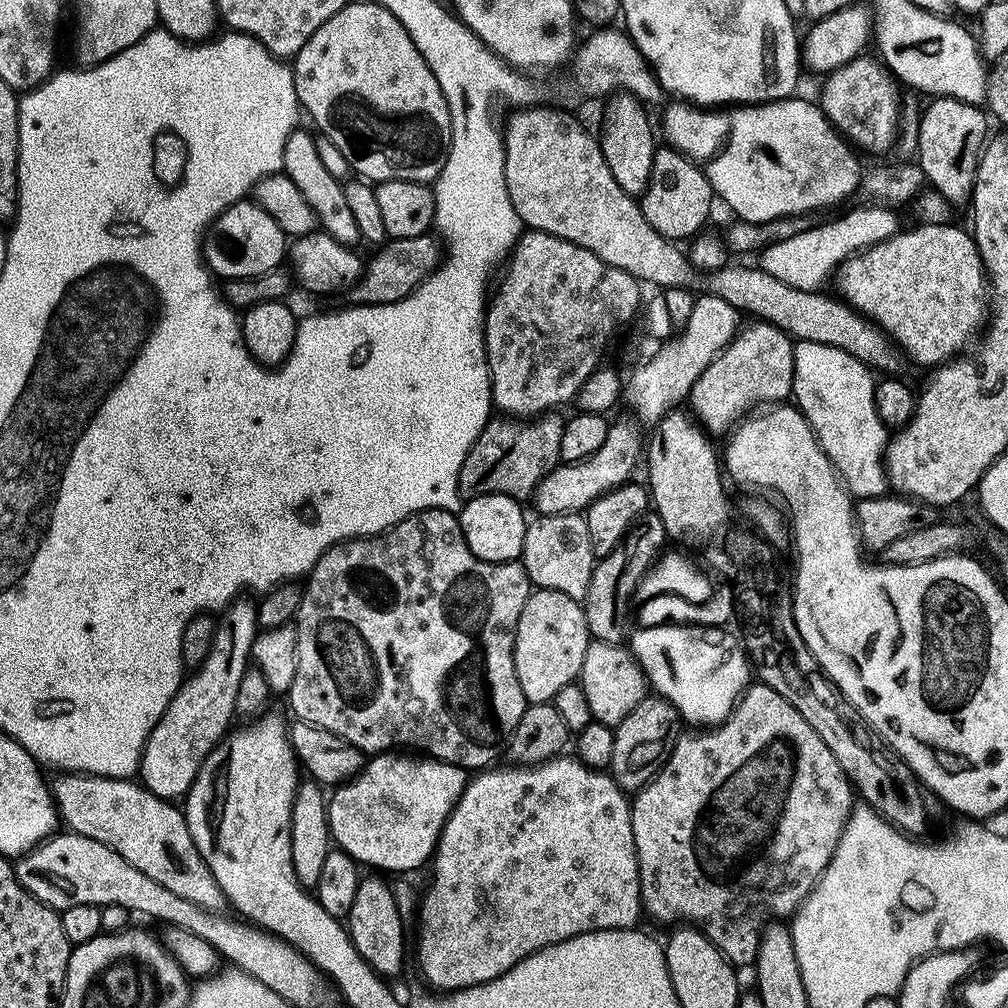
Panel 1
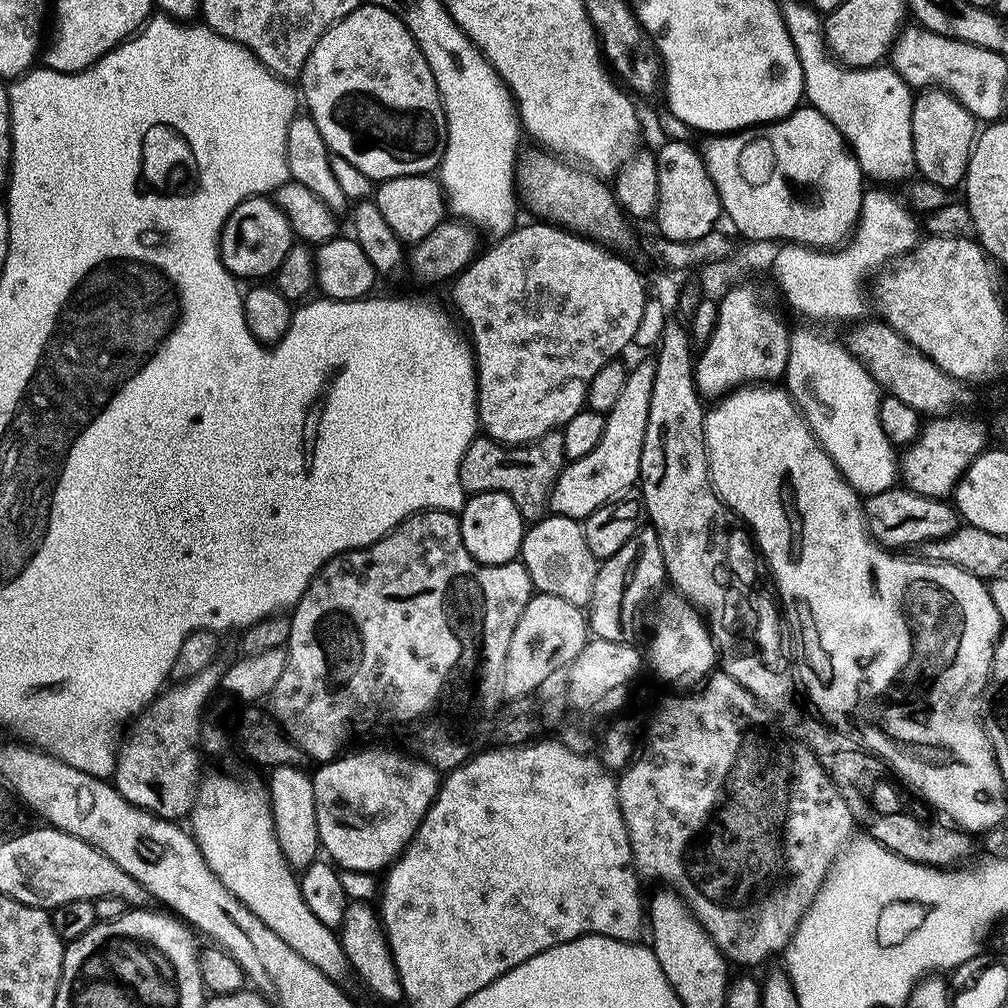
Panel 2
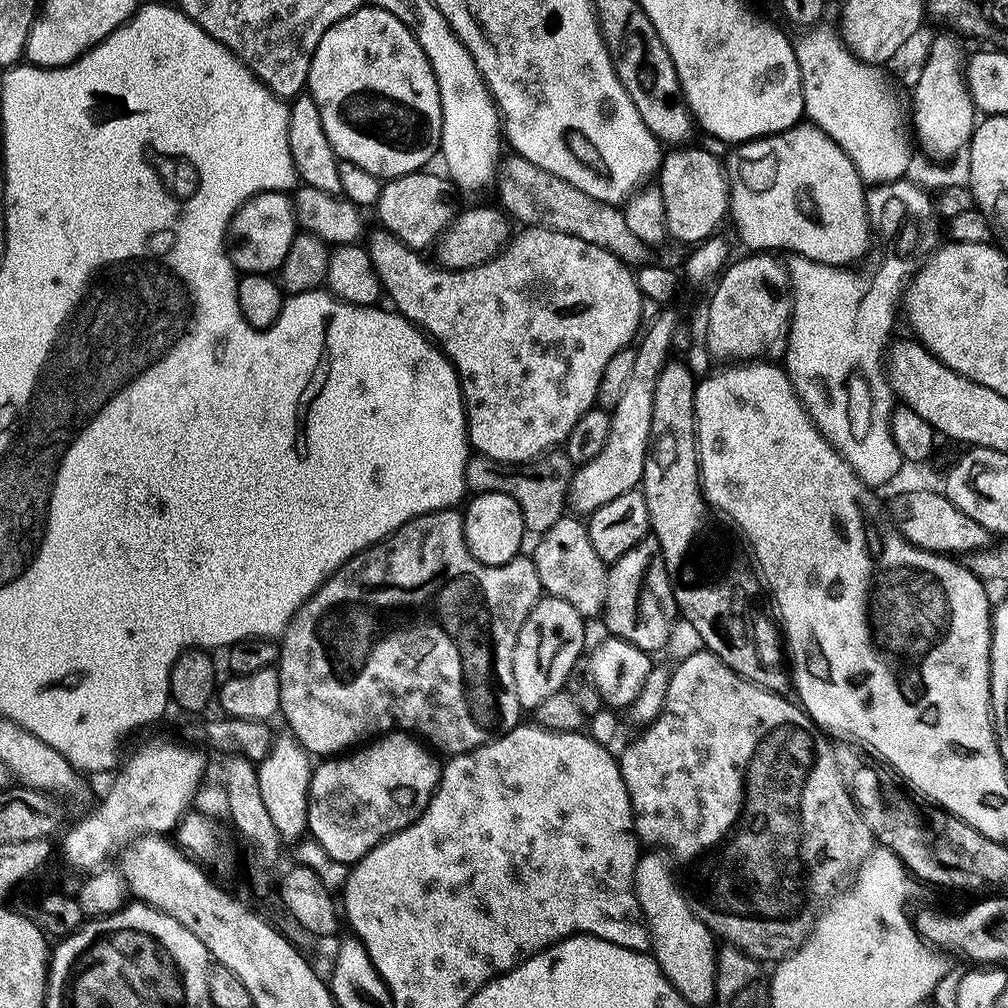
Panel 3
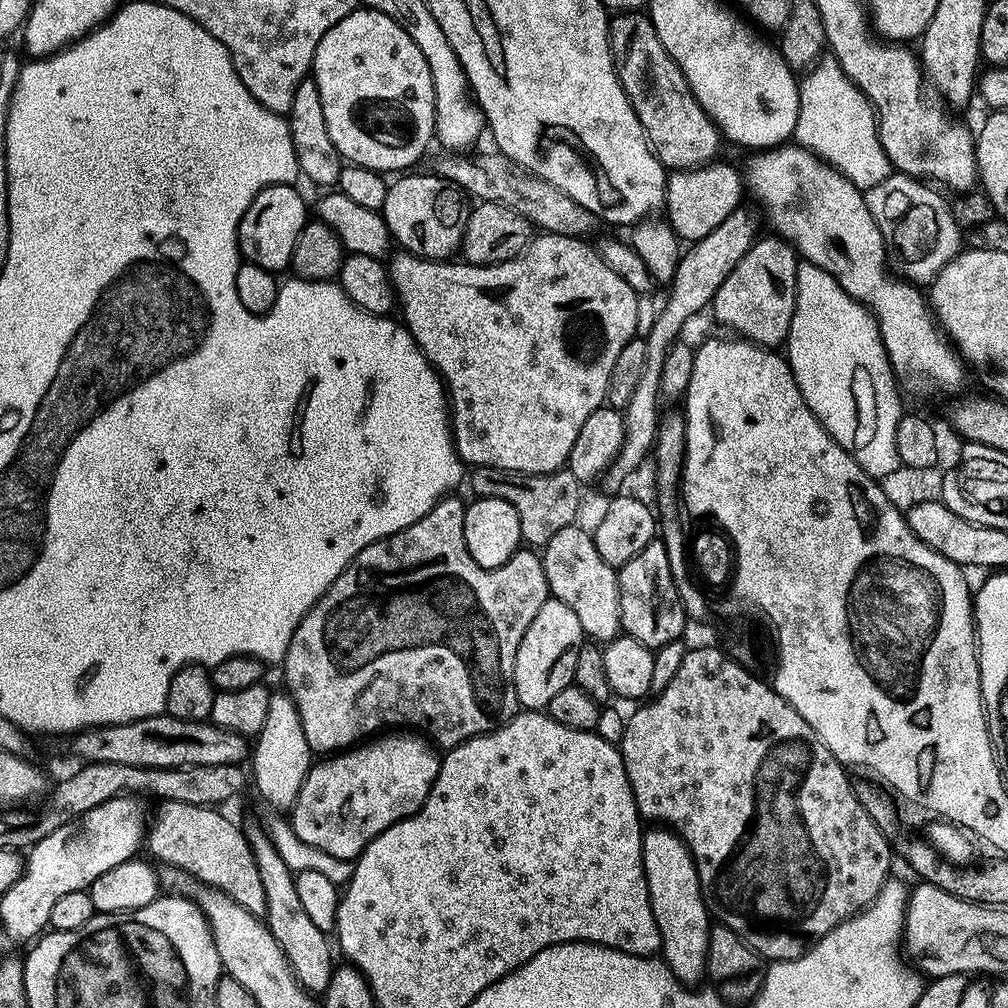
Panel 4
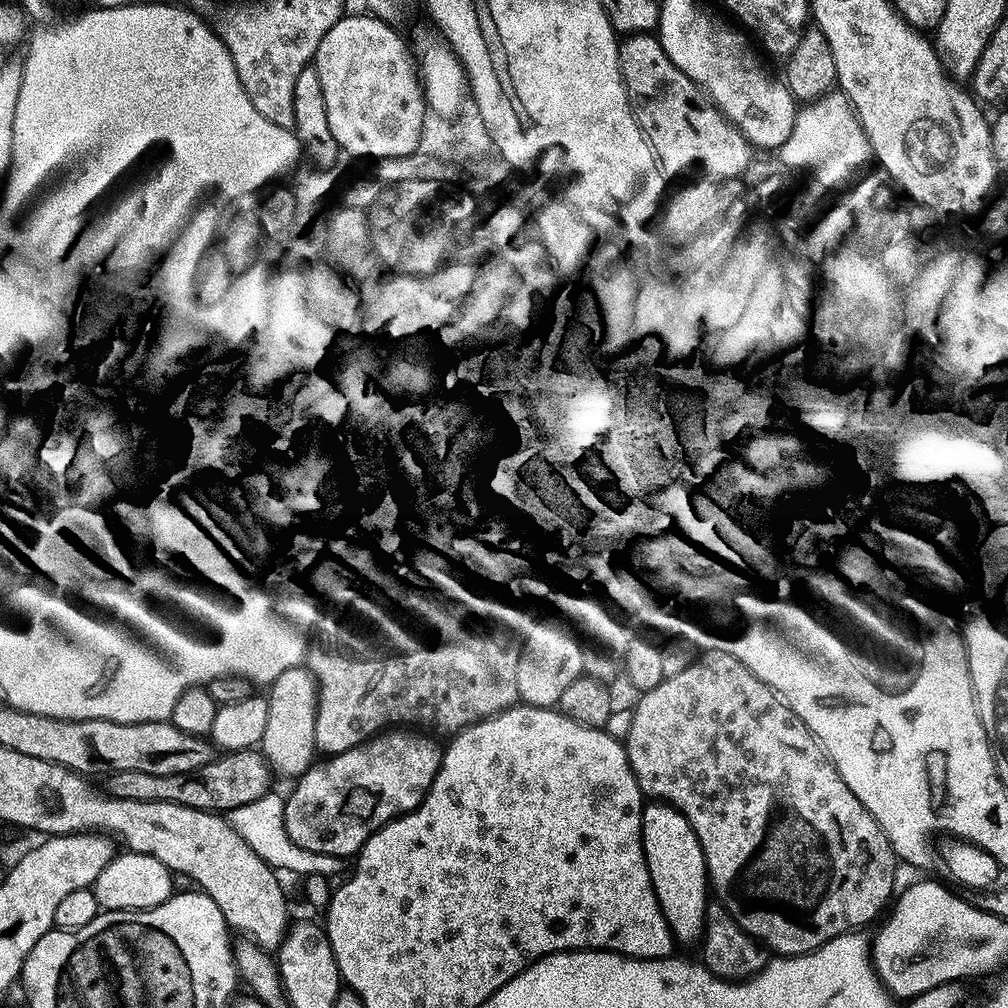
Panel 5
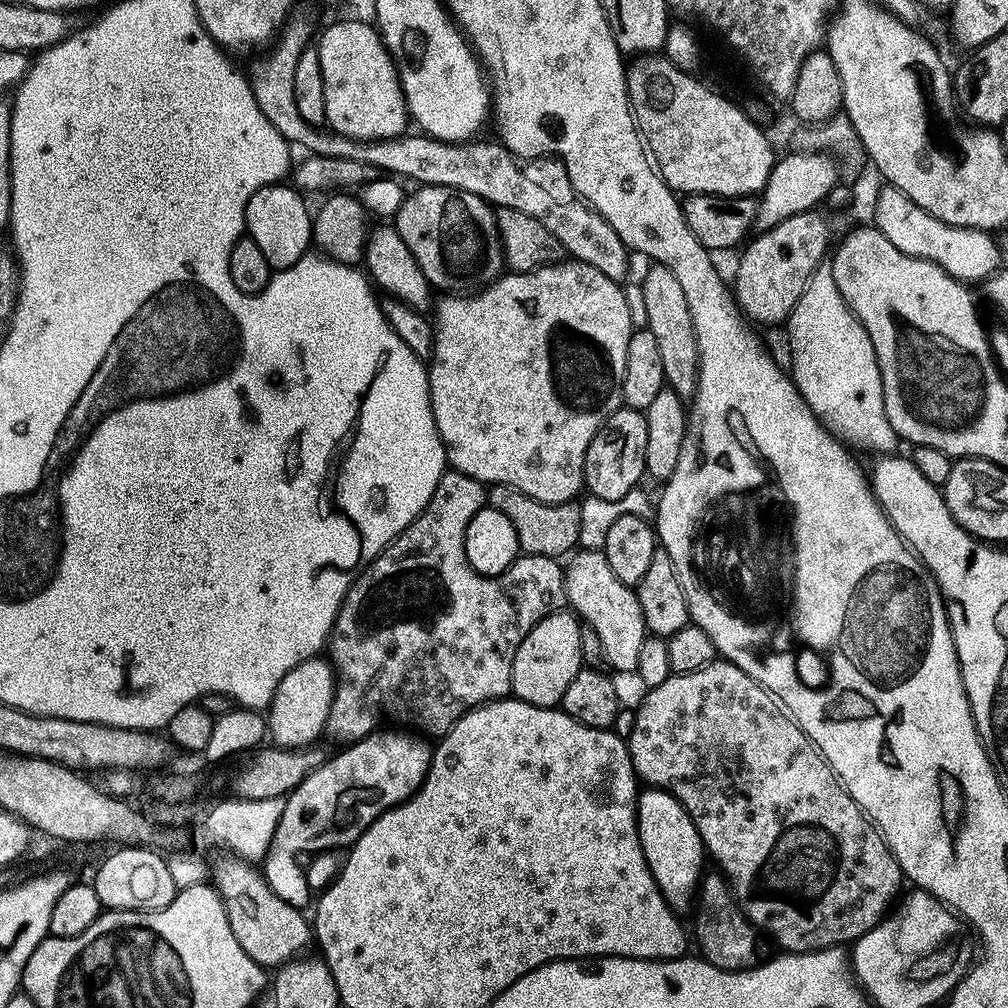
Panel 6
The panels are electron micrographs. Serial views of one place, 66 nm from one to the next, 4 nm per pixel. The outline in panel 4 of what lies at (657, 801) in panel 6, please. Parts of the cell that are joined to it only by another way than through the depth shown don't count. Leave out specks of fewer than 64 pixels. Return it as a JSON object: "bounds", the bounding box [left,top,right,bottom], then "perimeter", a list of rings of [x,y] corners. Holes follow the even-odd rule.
{"bounds":[642,826,710,986],"perimeter":[[[652,826],[644,832],[642,858],[646,886],[650,894],[650,910],[658,922],[660,952],[668,969],[681,984],[696,986],[705,979],[708,971],[708,929],[710,913],[704,904],[696,860],[684,844],[684,837],[677,836],[667,826]]]}

